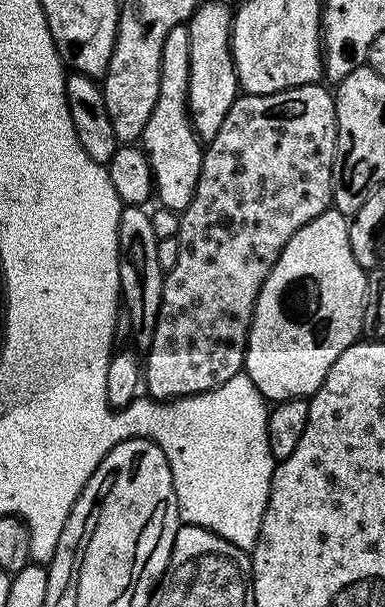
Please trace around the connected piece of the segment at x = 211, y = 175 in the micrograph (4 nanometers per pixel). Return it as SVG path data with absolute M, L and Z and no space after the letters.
M314 83L278 93L238 95L223 127L204 146L195 195L180 214L178 259L165 275L155 339L143 357L143 389L152 400L167 402L209 392L244 370L253 308L271 267L291 235L333 203L337 120L334 94L324 87Z

